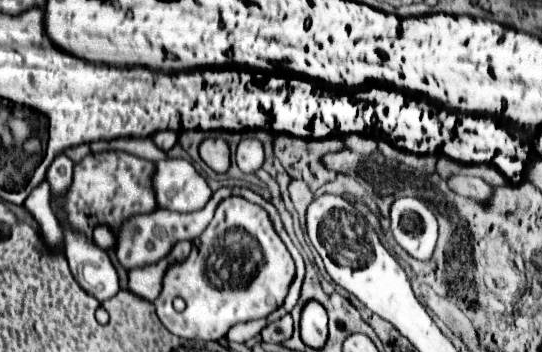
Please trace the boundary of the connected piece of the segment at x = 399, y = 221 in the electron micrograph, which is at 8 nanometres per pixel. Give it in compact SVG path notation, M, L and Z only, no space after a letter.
M400 197L390 205L390 231L394 241L414 259L432 257L438 223L434 213L418 197Z

